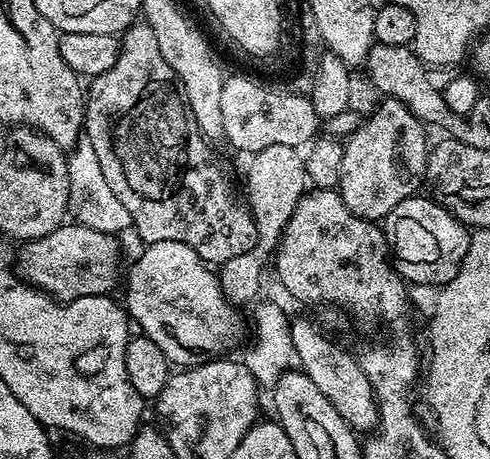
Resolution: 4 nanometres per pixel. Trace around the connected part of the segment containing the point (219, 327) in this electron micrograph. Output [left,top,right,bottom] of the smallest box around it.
[126,241,242,369]

